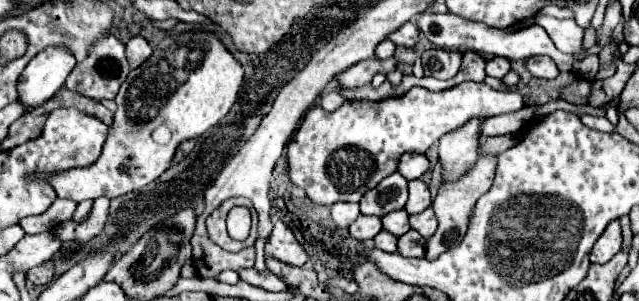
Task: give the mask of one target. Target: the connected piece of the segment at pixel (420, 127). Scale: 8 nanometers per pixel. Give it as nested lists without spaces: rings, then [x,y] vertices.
[[[464,82],[444,92],[430,92],[426,88],[412,88],[404,96],[386,98],[380,102],[346,100],[338,110],[326,112],[320,106],[312,106],[302,118],[294,138],[288,142],[286,156],[290,166],[290,180],[304,188],[314,204],[332,206],[336,202],[358,202],[368,190],[376,188],[386,176],[398,170],[398,160],[404,152],[426,152],[440,136],[462,128],[472,118],[490,118],[524,108],[518,92],[502,92],[486,86],[484,82]]]

